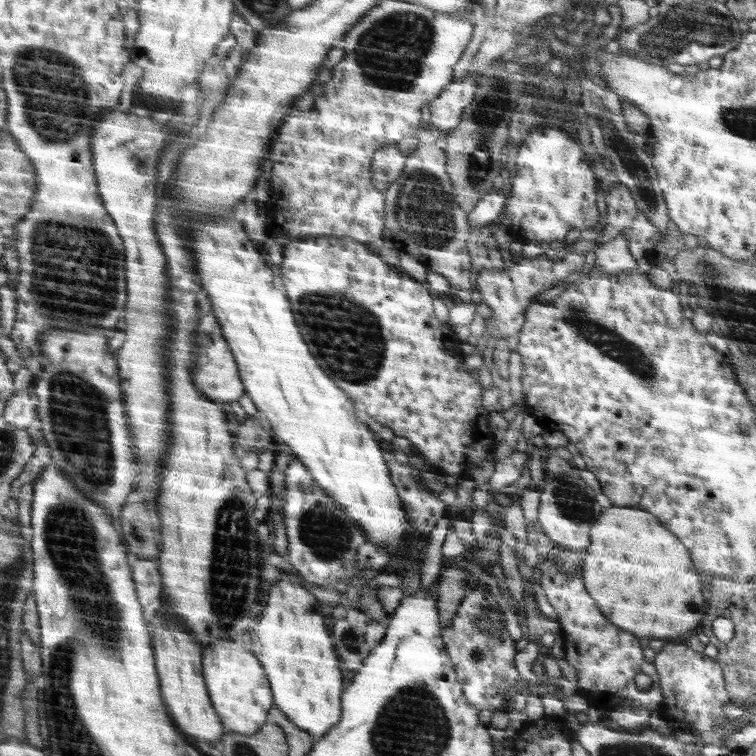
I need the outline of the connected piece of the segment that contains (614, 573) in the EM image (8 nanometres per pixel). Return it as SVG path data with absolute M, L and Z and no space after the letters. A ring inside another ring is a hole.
M618 507L604 509L598 522L593 523L594 546L590 546L586 554L586 566L582 576L586 590L594 598L598 598L598 606L610 614L610 622L614 626L622 626L622 630L630 630L642 638L662 639L666 642L694 630L706 612L706 600L702 598L702 582L698 572L694 570L686 546L672 534L650 511L637 507Z

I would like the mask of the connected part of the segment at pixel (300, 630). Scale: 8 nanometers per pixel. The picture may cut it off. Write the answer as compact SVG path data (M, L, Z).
M284 573L278 581L274 581L267 589L265 608L258 622L250 631L252 652L262 662L265 673L269 675L274 691L274 705L298 728L308 731L314 741L322 738L340 720L340 696L342 694L342 670L340 660L334 652L334 644L330 632L326 630L324 616L320 614L320 606L316 604L316 596L302 585L298 577L292 573Z

